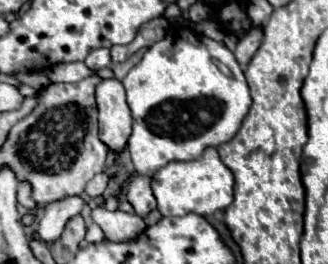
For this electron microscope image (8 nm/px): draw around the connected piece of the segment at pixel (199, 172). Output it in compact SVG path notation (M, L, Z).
M206 148L198 160L190 162L168 162L150 180L152 194L158 202L162 216L186 216L190 212L200 216L210 216L232 204L234 176L222 164L216 148Z

